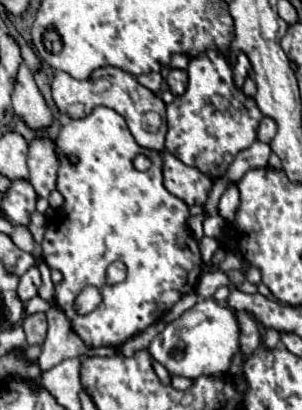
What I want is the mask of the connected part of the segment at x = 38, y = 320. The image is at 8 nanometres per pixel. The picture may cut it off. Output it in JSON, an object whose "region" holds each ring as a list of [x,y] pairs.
{"region":[[[42,312],[26,316],[22,322],[22,328],[26,332],[26,340],[30,346],[42,344],[46,340],[46,316]]]}

